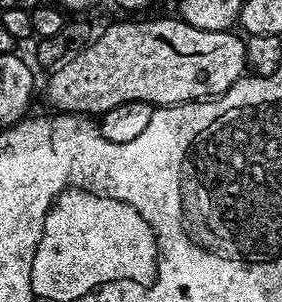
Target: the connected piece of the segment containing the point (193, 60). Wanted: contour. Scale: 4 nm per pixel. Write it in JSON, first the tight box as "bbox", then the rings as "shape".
{"bbox":[46,17,246,115],"shape":[[[153,17],[150,21],[117,21],[107,26],[84,49],[48,74],[46,99],[61,115],[100,115],[128,101],[145,101],[154,107],[168,107],[183,105],[186,101],[220,97],[236,81],[246,76],[246,42],[237,38],[236,32],[199,31],[199,27],[191,27],[187,22],[173,17]]]}

